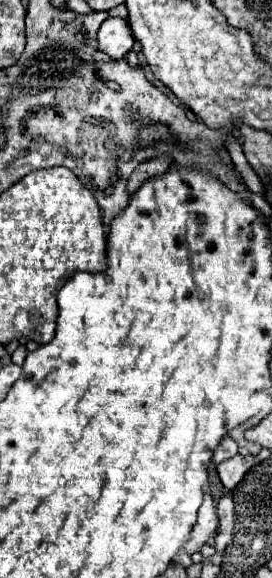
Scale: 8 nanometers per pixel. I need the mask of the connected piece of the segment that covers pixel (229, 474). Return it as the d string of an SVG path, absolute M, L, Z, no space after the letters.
M237 454L231 460L217 464L217 474L219 474L223 486L227 490L233 490L241 482L241 478L245 476L245 472L253 466L253 462L255 462L255 458L251 454L249 456L239 456Z

